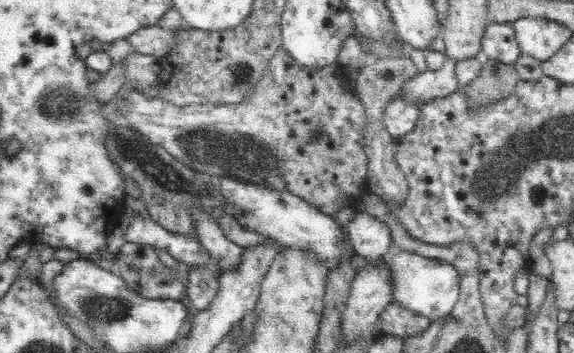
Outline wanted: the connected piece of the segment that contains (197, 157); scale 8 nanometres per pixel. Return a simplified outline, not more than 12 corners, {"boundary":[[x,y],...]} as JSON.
{"boundary":[[282,42],[237,104],[137,91],[133,130],[194,171],[330,215],[366,187],[368,109]]}

